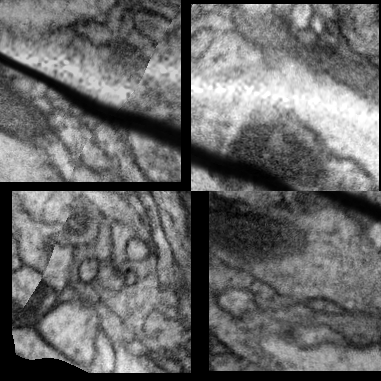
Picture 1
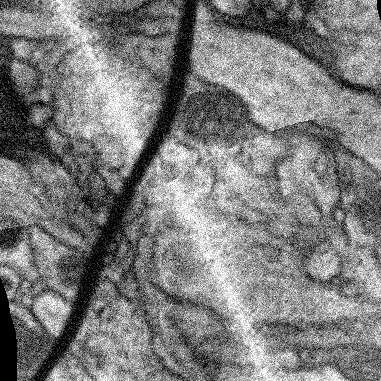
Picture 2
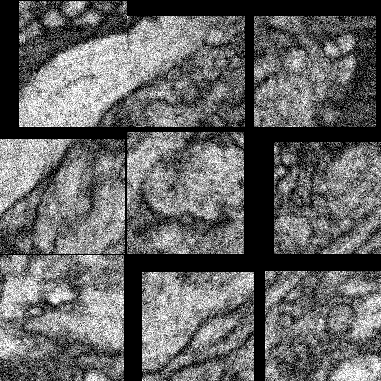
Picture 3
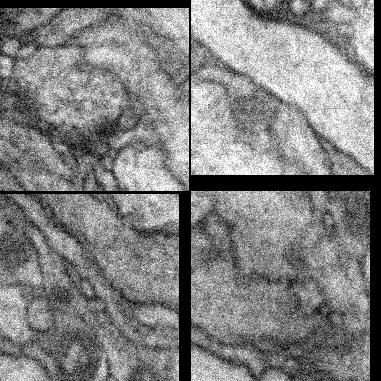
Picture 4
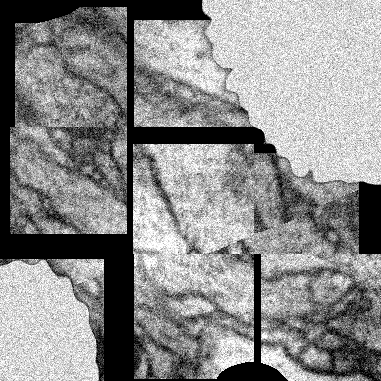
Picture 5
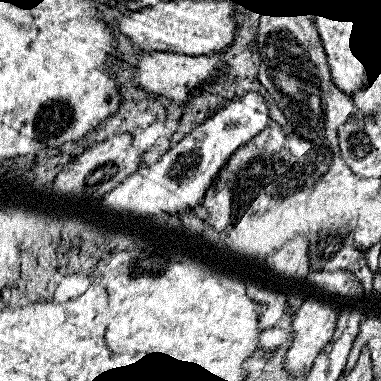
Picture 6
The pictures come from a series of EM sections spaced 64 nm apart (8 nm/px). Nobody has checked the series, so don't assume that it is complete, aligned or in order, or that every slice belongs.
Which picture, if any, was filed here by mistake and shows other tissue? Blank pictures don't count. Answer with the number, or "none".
6

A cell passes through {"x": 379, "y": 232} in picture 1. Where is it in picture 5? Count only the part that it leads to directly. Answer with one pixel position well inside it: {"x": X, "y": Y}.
{"x": 329, "y": 287}

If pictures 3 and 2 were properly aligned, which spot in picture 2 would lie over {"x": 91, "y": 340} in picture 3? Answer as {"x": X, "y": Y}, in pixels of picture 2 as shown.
{"x": 290, "y": 314}

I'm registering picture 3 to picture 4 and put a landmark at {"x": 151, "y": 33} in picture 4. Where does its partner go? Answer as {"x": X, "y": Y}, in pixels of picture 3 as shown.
{"x": 231, "y": 43}

